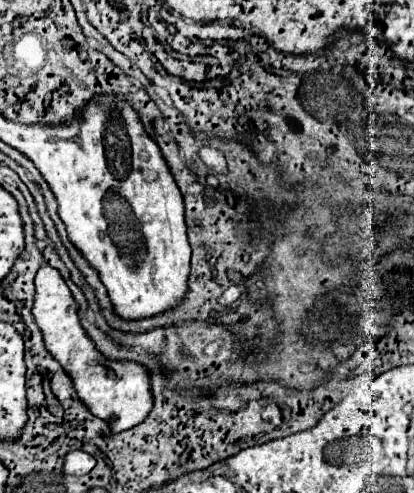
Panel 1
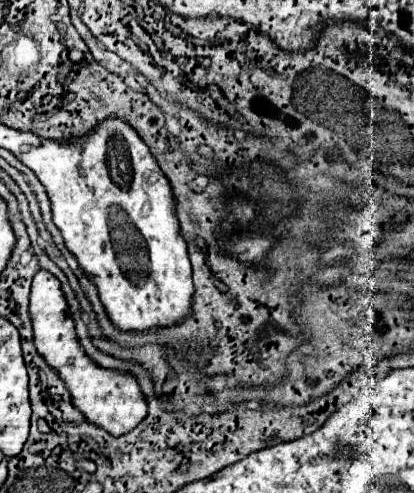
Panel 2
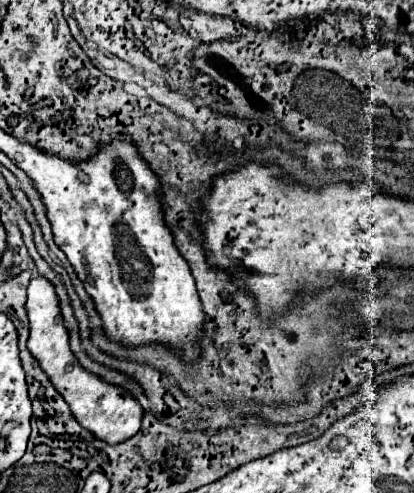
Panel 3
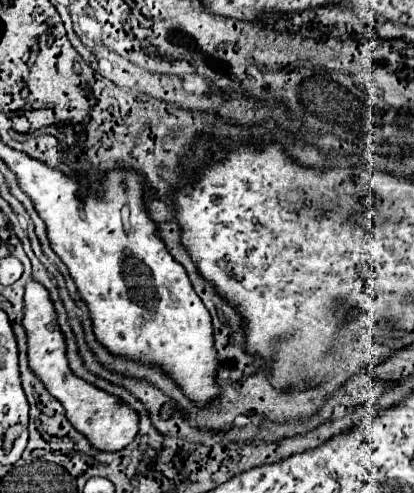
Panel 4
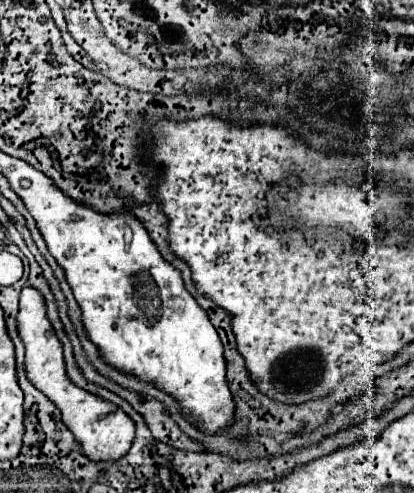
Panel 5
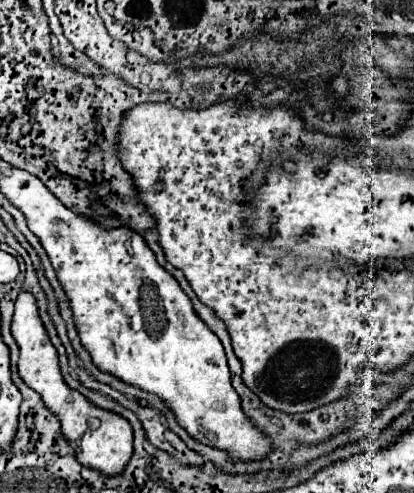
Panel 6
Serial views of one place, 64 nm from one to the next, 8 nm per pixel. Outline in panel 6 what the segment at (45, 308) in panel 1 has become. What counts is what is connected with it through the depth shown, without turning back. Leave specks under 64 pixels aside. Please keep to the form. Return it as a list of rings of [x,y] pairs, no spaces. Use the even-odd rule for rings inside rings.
[[[30,292],[18,294],[16,304],[14,304],[10,332],[20,348],[20,358],[18,358],[20,378],[24,380],[26,386],[30,386],[34,392],[42,396],[44,406],[52,410],[54,416],[60,420],[62,436],[70,442],[72,450],[76,452],[76,460],[80,460],[80,464],[84,464],[86,468],[96,468],[104,476],[118,476],[120,472],[124,472],[134,452],[132,450],[132,426],[122,416],[92,406],[80,392],[70,390],[66,386],[58,368],[56,348],[46,336],[46,330],[38,316],[36,300]]]

